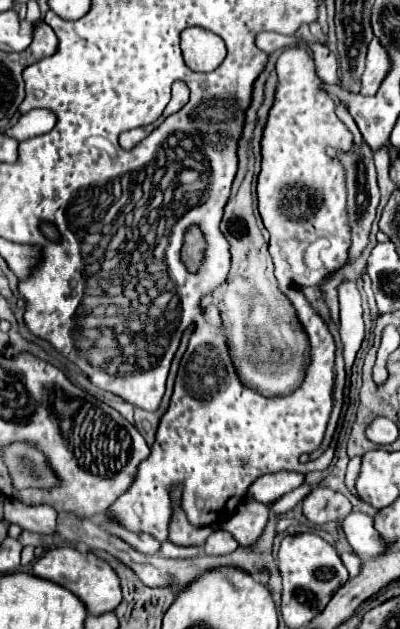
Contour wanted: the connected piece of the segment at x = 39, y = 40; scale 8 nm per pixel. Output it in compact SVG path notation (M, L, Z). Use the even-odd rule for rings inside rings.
M41 19L33 27L33 43L29 45L29 61L39 61L43 57L53 55L57 49L57 37L55 31Z

